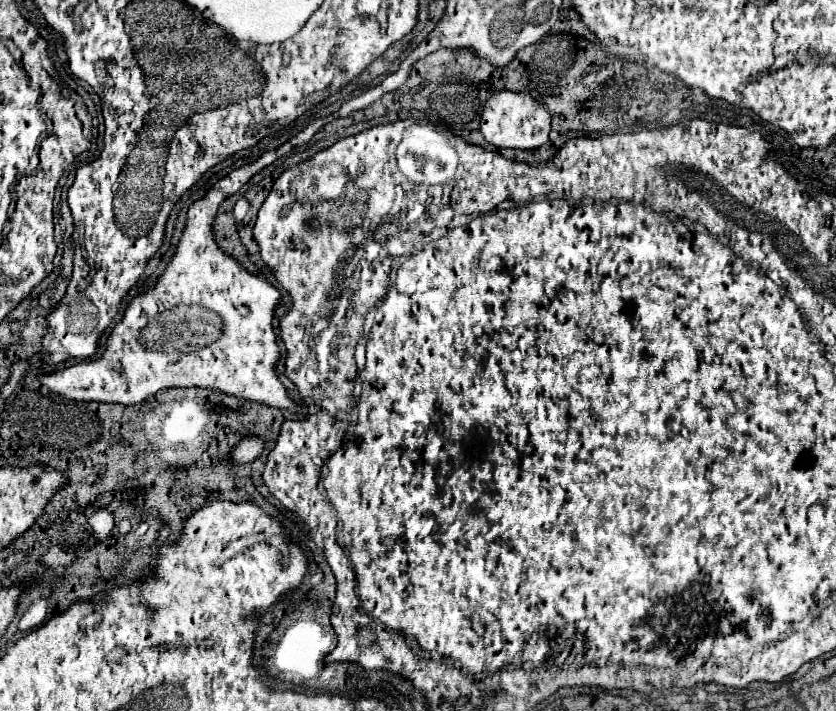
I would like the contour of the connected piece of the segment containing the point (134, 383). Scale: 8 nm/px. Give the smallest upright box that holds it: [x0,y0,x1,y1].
[38,119,320,411]

